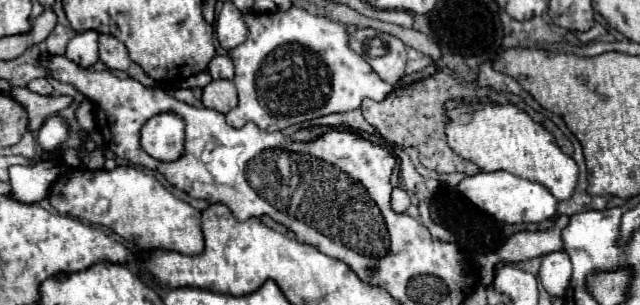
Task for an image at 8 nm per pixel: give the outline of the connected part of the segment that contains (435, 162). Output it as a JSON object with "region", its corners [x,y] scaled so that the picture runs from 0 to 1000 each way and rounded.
{"region":[[[684,230],[681,243],[663,256],[663,262],[653,262],[653,269],[644,269],[638,282],[625,282],[622,295],[613,295],[600,328],[588,334],[588,328],[578,328],[572,321],[566,334],[566,367],[569,367],[569,387],[572,400],[578,400],[600,459],[613,466],[613,472],[622,472],[622,479],[650,479],[653,498],[656,498],[656,531],[678,557],[678,564],[722,564],[728,577],[741,577],[750,564],[750,551],[741,538],[741,531],[731,531],[725,518],[719,518],[713,498],[706,498],[706,485],[700,479],[697,466],[697,439],[694,439],[694,334],[700,321],[725,321],[725,328],[738,328],[738,321],[763,321],[763,328],[775,328],[775,334],[806,334],[813,354],[819,354],[838,400],[844,400],[850,420],[856,420],[866,452],[869,452],[869,472],[894,511],[897,485],[894,485],[894,466],[875,433],[875,420],[856,393],[853,380],[847,374],[834,374],[831,361],[822,354],[822,341],[816,341],[809,321],[803,315],[794,315],[794,308],[781,308],[781,302],[769,302],[766,289],[741,289],[741,282],[731,282],[731,275],[719,275],[709,249],[697,243],[694,230]]]}

